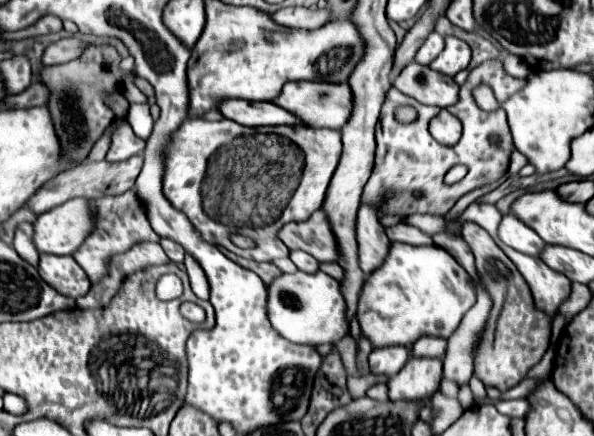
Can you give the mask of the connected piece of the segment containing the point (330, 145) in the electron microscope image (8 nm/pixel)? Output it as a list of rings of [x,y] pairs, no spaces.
[[[278,126],[278,134],[284,134],[286,138],[292,138],[292,132],[294,132],[294,142],[302,148],[304,156],[306,156],[306,164],[304,164],[304,172],[302,172],[302,178],[300,178],[300,184],[298,188],[294,190],[288,206],[284,208],[284,212],[280,214],[280,218],[276,218],[276,228],[282,224],[286,224],[288,220],[294,220],[294,222],[300,222],[304,218],[310,218],[310,214],[314,210],[318,210],[324,202],[324,196],[326,196],[326,188],[330,184],[330,178],[338,166],[338,160],[340,160],[340,154],[342,154],[342,140],[340,140],[340,130],[312,130],[308,126]]]

